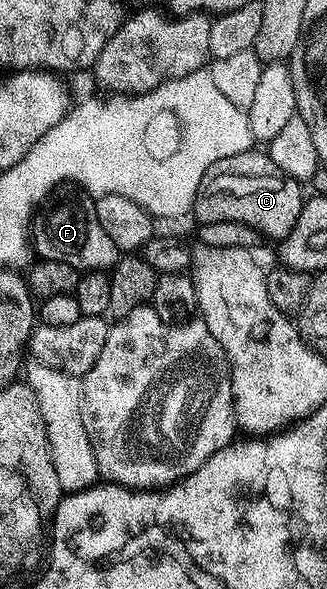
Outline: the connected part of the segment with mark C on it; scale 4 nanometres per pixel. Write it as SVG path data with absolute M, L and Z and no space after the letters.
M249 150L242 154L234 154L230 158L222 158L214 162L206 170L202 182L198 186L196 201L192 204L191 215L196 216L197 225L210 222L242 222L259 232L261 237L268 236L273 242L285 240L294 230L294 222L298 222L298 214L302 214L306 193L303 192L301 181L284 176L278 166L268 157L267 151Z

